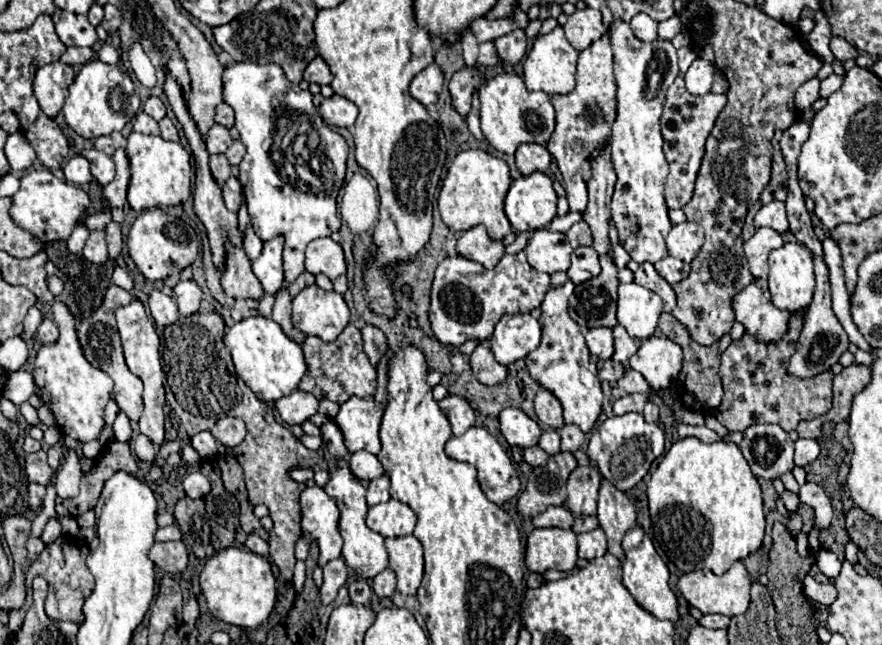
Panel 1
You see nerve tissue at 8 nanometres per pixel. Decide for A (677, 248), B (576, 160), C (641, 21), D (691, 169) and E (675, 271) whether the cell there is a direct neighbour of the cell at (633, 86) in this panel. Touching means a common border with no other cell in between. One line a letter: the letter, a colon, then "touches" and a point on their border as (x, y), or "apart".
A: touches (664, 240)
B: touches (615, 82)
C: touches (639, 38)
D: touches (663, 143)
E: touches (661, 258)

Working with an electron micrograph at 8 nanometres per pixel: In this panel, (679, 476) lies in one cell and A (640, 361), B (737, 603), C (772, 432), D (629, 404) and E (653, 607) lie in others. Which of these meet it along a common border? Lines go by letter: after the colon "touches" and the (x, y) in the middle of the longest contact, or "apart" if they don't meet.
A: apart
B: touches (711, 570)
C: touches (747, 462)
D: apart
E: touches (654, 542)

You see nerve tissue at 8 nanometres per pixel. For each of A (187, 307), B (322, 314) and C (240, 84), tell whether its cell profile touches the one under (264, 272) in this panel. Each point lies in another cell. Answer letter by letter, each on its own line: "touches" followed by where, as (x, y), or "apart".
A: apart
B: apart
C: touches (282, 254)

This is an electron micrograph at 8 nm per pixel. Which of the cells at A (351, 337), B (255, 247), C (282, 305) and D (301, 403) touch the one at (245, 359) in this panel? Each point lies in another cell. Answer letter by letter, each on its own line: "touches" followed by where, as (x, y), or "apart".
A: touches (305, 369)
B: apart
C: touches (285, 333)
D: touches (285, 395)

